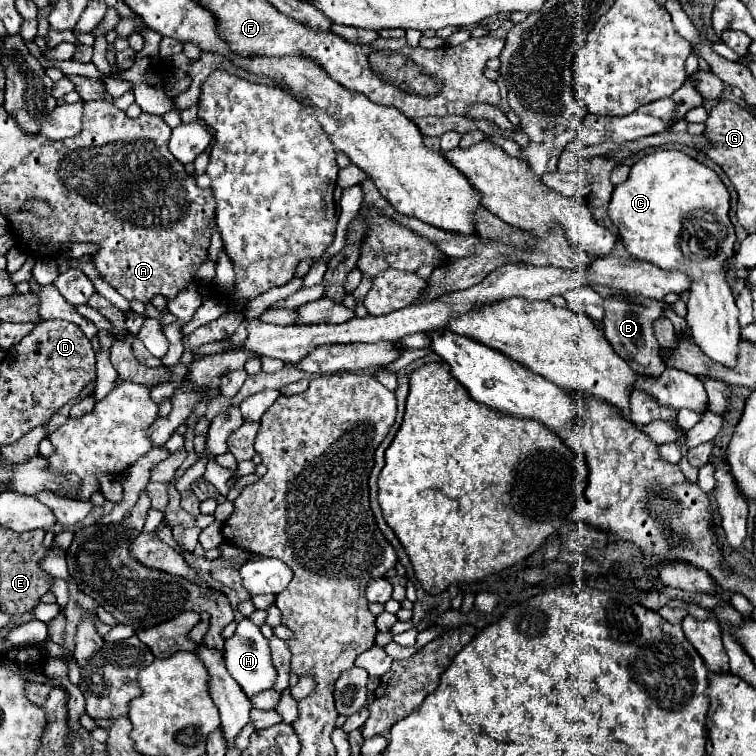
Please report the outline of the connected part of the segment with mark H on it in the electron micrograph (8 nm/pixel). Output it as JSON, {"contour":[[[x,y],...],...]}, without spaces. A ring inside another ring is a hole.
{"contour":[[[242,619],[238,623],[236,633],[230,639],[226,639],[226,645],[224,645],[224,663],[226,663],[228,673],[234,677],[234,681],[242,687],[242,691],[248,697],[252,697],[252,695],[256,695],[256,693],[260,693],[264,689],[270,689],[274,679],[276,679],[276,669],[272,667],[268,639],[248,619]]]}

